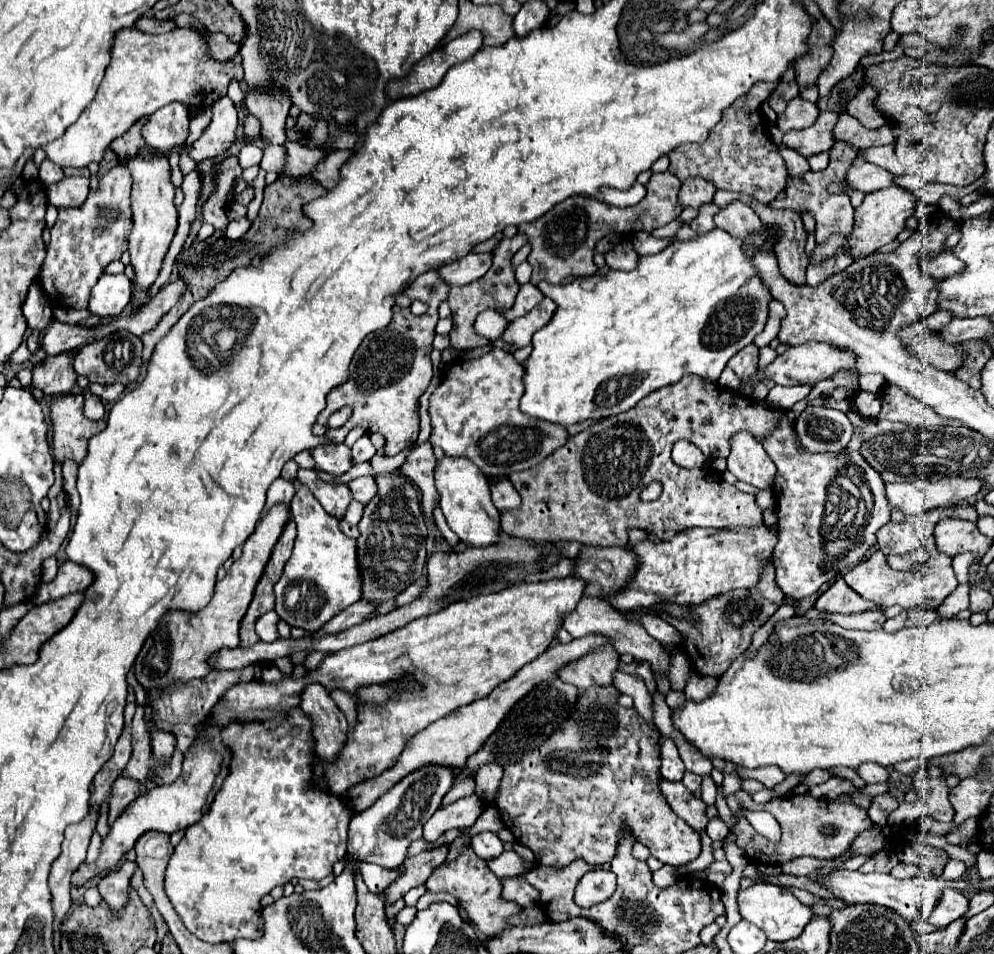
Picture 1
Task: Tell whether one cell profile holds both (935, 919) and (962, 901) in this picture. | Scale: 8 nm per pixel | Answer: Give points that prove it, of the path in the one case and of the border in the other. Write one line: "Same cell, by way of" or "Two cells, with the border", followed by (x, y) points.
Same cell, by way of (952, 913)

